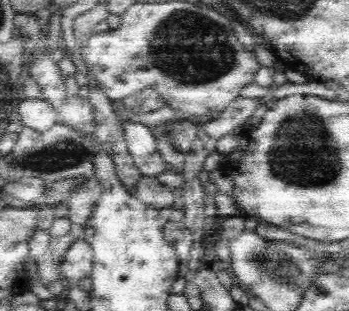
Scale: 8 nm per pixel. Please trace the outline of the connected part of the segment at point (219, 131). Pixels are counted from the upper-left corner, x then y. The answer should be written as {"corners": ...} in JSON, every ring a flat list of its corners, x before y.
{"corners":[[242,93,222,111,218,119,212,119,208,123,198,125,198,131,206,131,214,141,220,141,224,135,230,133,244,133,244,125,248,119,256,113,256,109,262,105,262,101,256,99,246,99]]}

